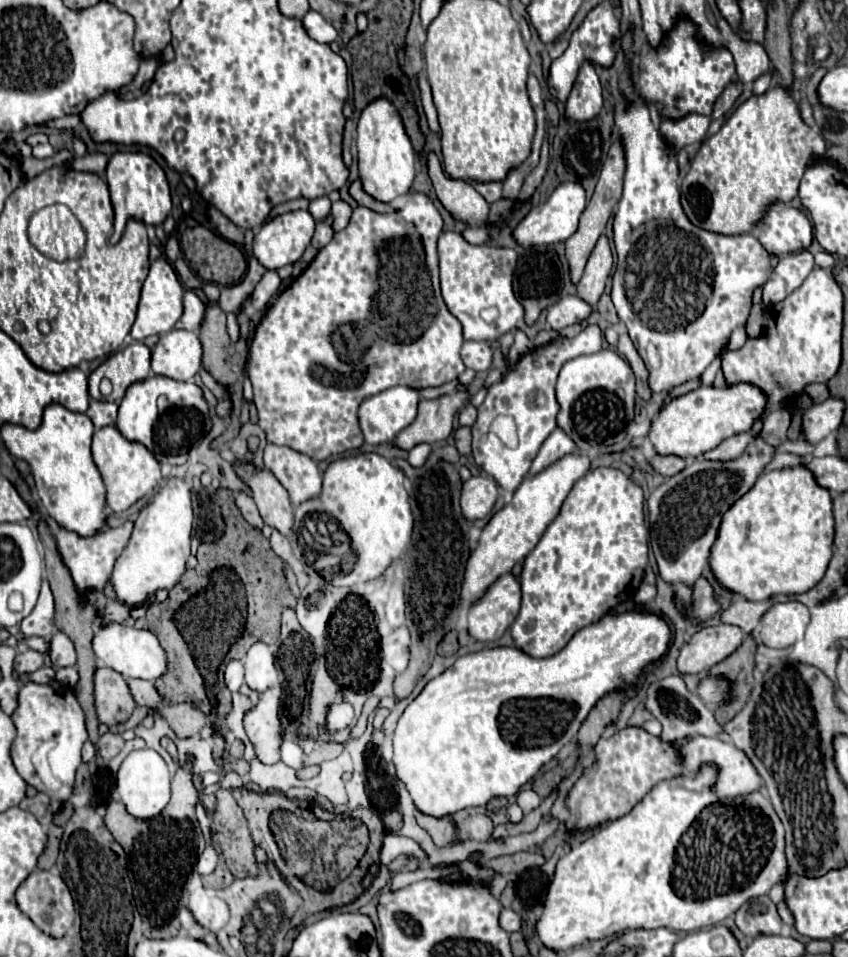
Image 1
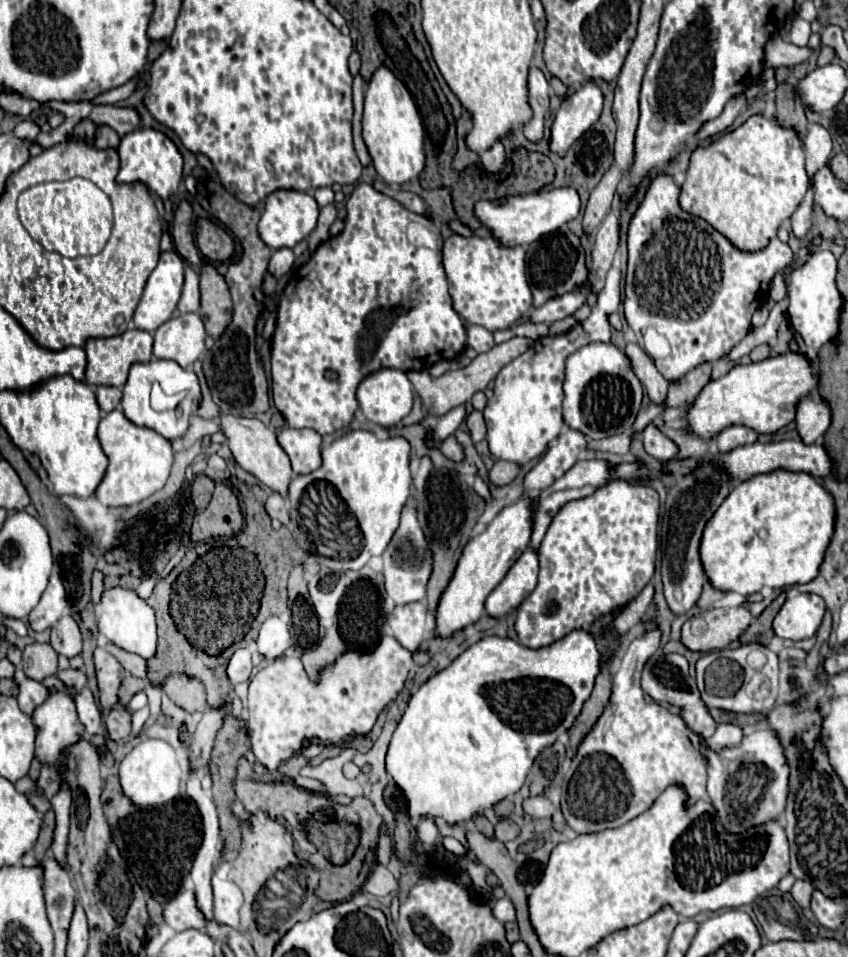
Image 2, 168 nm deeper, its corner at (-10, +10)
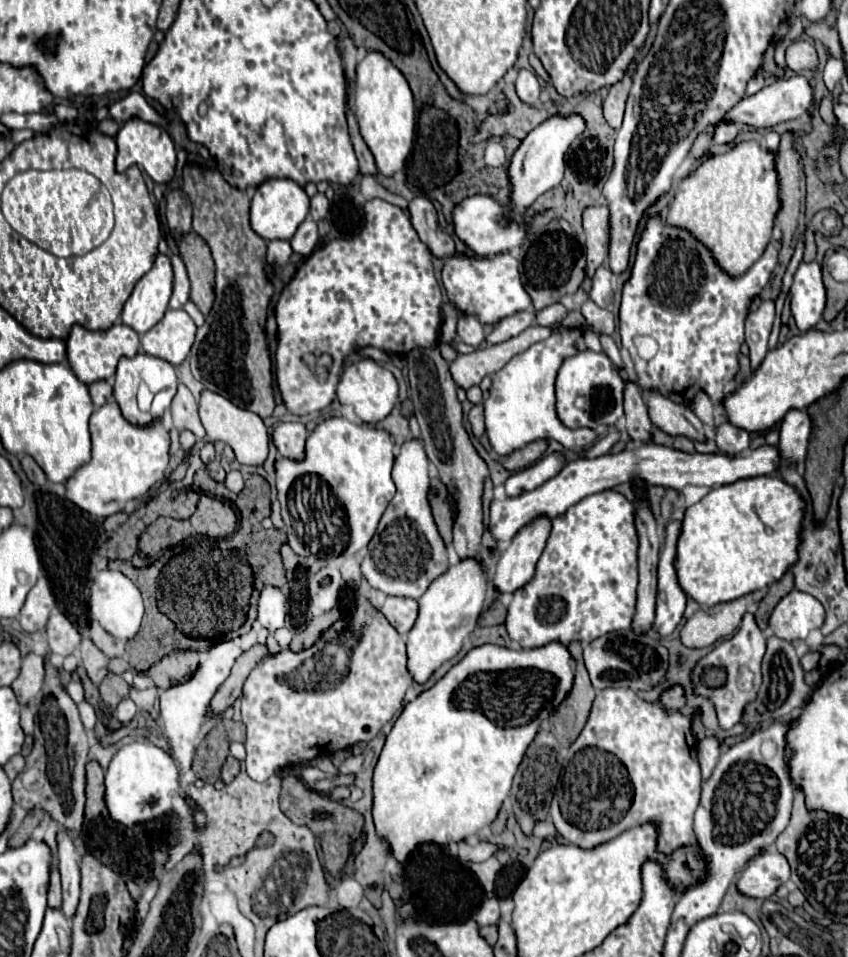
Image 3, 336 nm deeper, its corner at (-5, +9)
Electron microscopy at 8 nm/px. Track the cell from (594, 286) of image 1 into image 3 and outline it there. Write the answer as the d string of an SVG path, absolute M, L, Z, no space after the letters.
M585 207L583 229L587 235L587 275L593 277L609 249L609 207Z

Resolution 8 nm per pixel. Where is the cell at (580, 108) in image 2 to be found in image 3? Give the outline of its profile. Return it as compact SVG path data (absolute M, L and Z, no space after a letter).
M567 115L567 117L551 117L549 121L541 123L539 127L535 127L519 145L519 149L515 151L511 165L509 165L509 199L511 203L507 205L511 211L513 219L523 219L525 211L533 205L533 201L543 195L545 191L557 187L563 179L563 167L565 167L565 151L569 149L569 145L573 143L573 139L583 133L583 117L575 117L575 115Z

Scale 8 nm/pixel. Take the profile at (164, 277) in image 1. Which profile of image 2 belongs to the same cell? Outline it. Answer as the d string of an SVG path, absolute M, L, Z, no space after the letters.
M176 250L162 252L158 266L148 278L142 300L134 312L138 330L154 332L174 314L184 284L184 260Z

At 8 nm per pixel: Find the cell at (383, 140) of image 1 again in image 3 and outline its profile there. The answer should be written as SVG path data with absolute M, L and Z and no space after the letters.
M367 51L357 63L357 79L353 93L353 109L365 143L375 155L379 173L393 175L405 169L406 161L414 145L416 130L416 107L413 93L403 73L379 51Z

